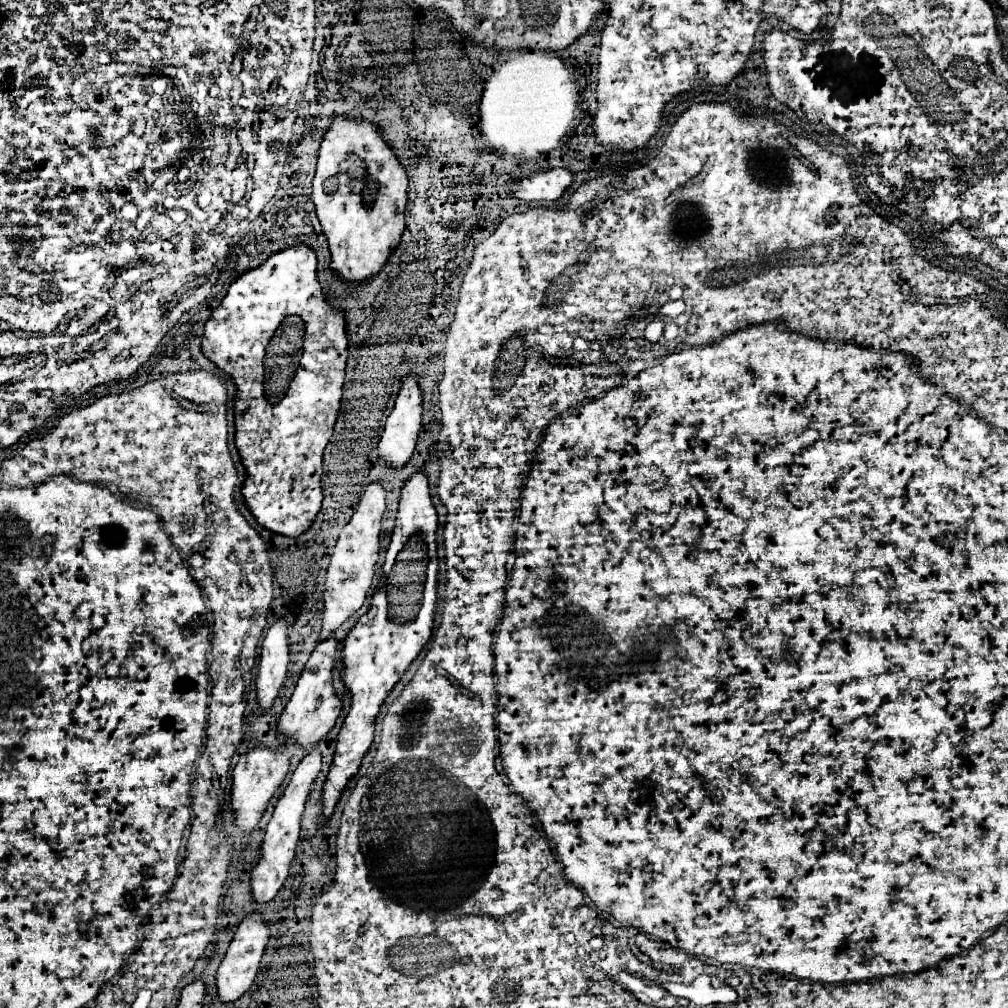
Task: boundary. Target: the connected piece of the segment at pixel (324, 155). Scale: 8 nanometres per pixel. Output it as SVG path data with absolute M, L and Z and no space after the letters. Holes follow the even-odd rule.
M333 118L331 126L321 142L321 150L319 150L319 162L317 162L317 172L313 178L313 204L315 204L315 212L317 218L321 222L323 234L327 238L329 244L329 252L331 252L331 270L335 272L335 276L339 276L341 280L345 280L347 284L359 286L365 282L365 278L373 278L377 276L383 266L387 264L391 252L399 246L401 242L401 234L405 230L405 204L407 204L407 174L405 168L397 162L393 150L389 148L389 144L385 144L385 140L381 138L381 132L377 130L377 126L373 126L371 122L363 122L363 120L351 120L351 118ZM337 154L341 154L341 160L355 154L363 164L365 164L365 176L363 178L355 178L349 176L349 172L343 172L347 176L337 176L337 170L341 172L341 164L337 164ZM331 178L337 178L337 186L333 190L333 182Z

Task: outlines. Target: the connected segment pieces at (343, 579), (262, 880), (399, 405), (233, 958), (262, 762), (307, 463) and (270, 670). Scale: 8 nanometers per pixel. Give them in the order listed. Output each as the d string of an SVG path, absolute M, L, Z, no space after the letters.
M373 482L365 490L353 518L343 528L337 540L337 546L333 550L333 556L327 568L327 578L325 578L325 592L323 592L325 608L321 618L319 642L333 638L333 632L343 622L347 622L363 606L367 598L367 592L371 588L371 580L375 574L375 564L379 560L379 534L381 534L383 512L385 512L385 490L379 482Z
M315 750L301 760L301 764L293 772L285 792L281 794L281 798L279 798L279 802L273 810L273 816L267 824L267 832L265 832L265 838L263 838L263 844L261 844L259 862L251 870L251 896L253 896L255 902L273 900L275 894L281 890L283 882L289 876L289 866L291 866L291 860L295 858L295 846L297 846L297 840L299 840L301 814L303 814L303 808L305 808L305 800L309 796L311 784L315 782L319 770L321 770L321 754Z
M407 376L377 444L379 458L395 470L401 470L415 450L415 440L421 430L421 398L417 378Z
M251 914L239 924L239 928L235 932L235 938L229 944L229 950L227 950L223 962L217 970L217 976L215 976L219 1002L223 1002L223 1004L235 1002L237 998L241 998L251 988L251 984L255 980L255 974L259 970L259 962L261 962L261 956L265 952L267 940L269 940L269 926L263 922L261 914Z
M265 744L255 746L251 752L239 758L239 764L233 770L233 788L231 788L231 810L235 814L235 826L249 836L257 826L259 818L267 810L269 800L273 798L275 790L283 784L289 770L289 758L277 750L271 750Z
M299 244L273 254L259 268L245 272L229 286L227 296L213 310L201 342L201 352L229 374L237 386L235 446L247 472L241 490L245 504L263 528L289 538L297 538L309 530L321 510L323 454L337 420L347 360L343 314L331 310L325 302L315 268L315 252Z
M277 620L263 640L259 670L257 670L257 704L265 712L275 702L279 688L287 676L289 648L287 648L287 624Z

